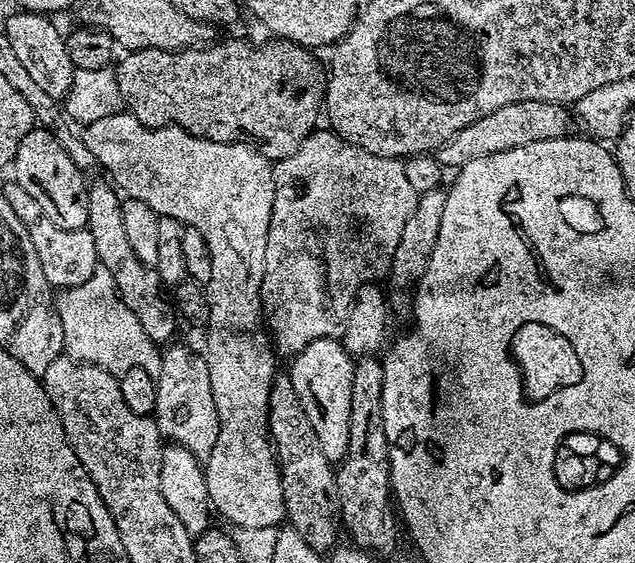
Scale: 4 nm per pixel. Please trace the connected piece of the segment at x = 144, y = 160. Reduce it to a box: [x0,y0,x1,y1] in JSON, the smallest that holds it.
[82,110,286,529]

